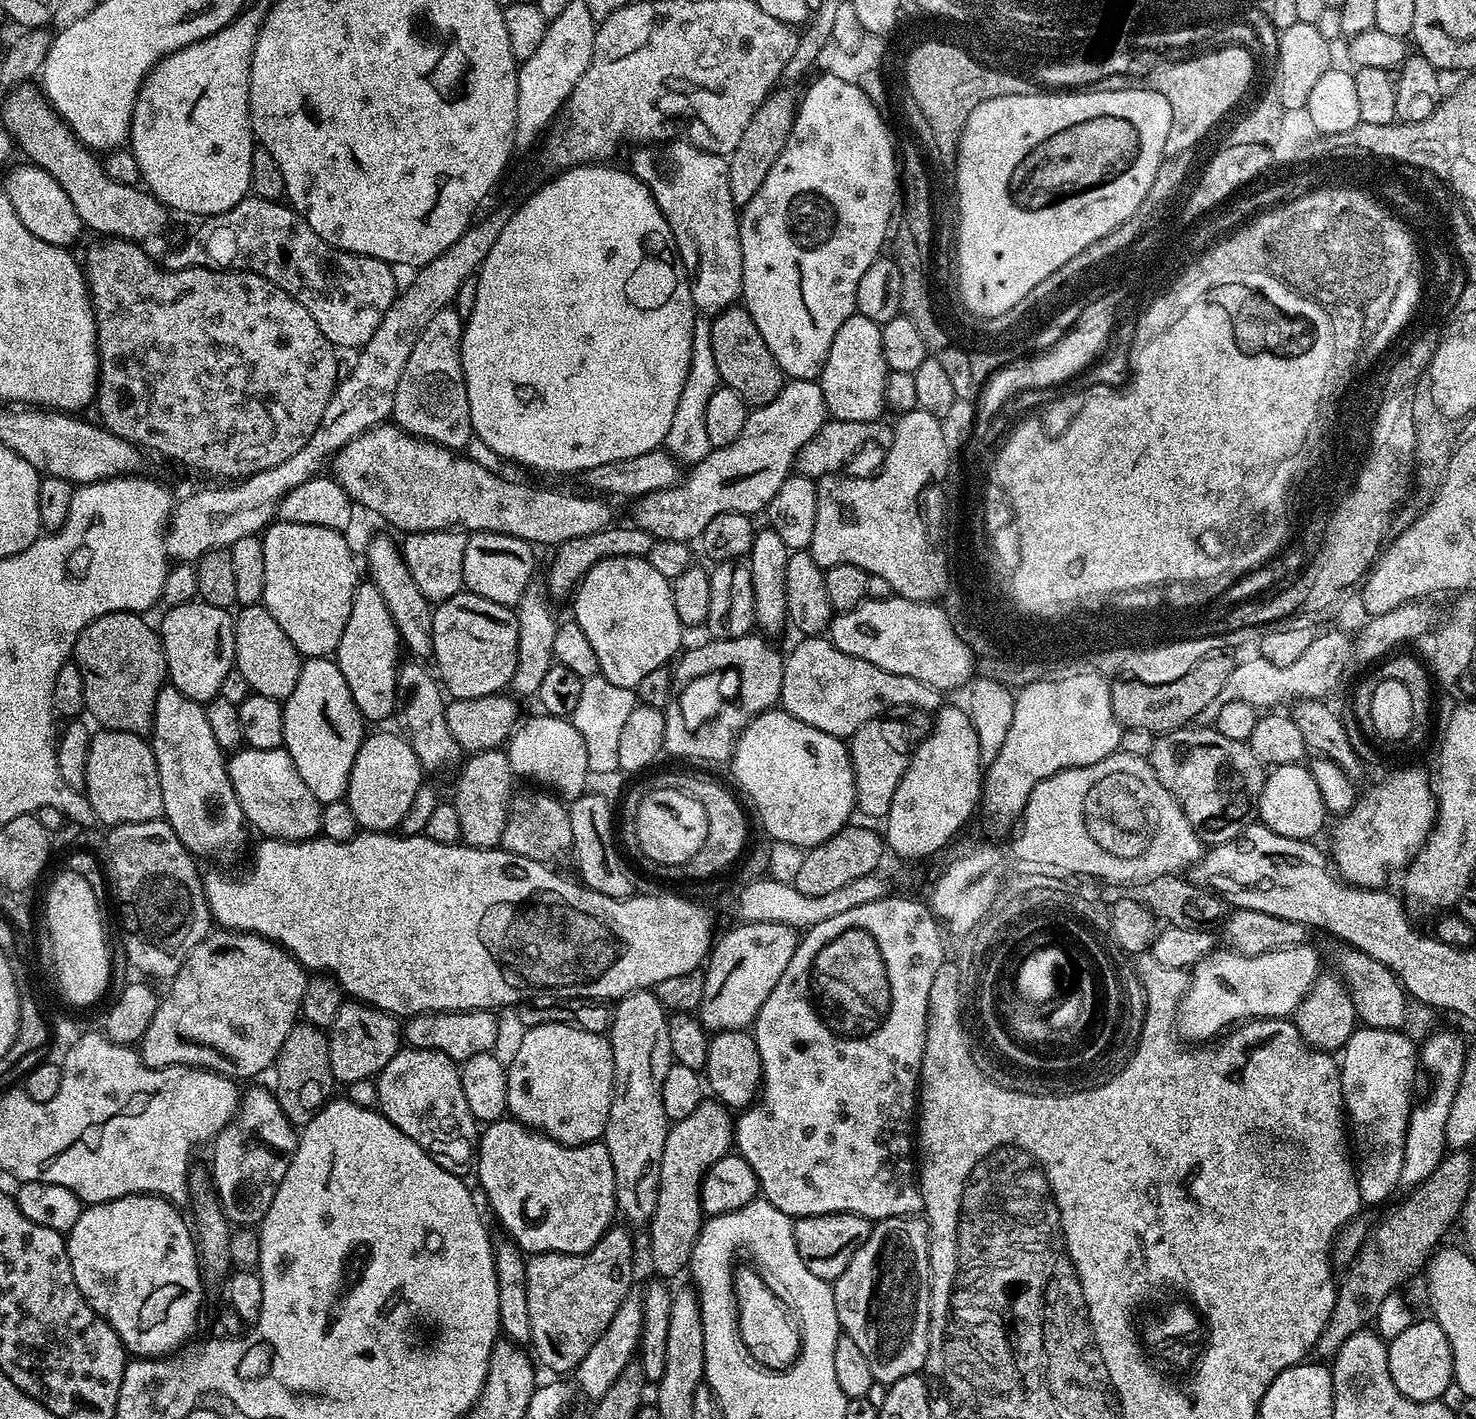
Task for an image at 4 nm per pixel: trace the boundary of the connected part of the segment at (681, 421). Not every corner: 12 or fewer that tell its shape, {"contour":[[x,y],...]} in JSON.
{"contour":[[697,315],[691,366],[663,445],[681,463],[709,455],[706,407],[720,387],[711,319]]}

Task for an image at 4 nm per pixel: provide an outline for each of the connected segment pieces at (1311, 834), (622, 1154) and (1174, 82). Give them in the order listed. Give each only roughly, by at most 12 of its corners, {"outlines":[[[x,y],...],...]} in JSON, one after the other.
{"outlines":[[[1277,764],[1265,775],[1259,823],[1286,838],[1323,830],[1311,767]],[[652,990],[612,1014],[614,1090],[602,1142],[616,1206],[647,1225],[670,1127],[674,1063]],[[1253,53],[1147,75],[1170,102],[1168,151],[1188,147],[1244,88]]]}

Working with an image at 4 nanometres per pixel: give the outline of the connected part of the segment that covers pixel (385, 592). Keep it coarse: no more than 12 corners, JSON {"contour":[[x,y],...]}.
{"contour":[[368,544],[371,584],[401,645],[434,650],[434,608],[410,578],[401,545]]}

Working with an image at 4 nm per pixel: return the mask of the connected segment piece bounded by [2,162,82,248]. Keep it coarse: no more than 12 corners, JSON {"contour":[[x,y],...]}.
{"contour":[[31,162],[2,184],[22,226],[59,248],[82,233],[66,190]]}

